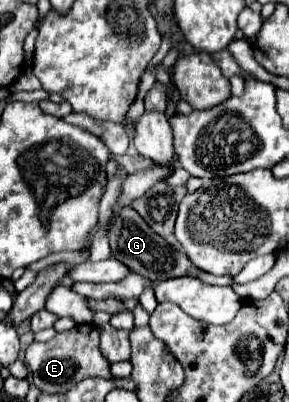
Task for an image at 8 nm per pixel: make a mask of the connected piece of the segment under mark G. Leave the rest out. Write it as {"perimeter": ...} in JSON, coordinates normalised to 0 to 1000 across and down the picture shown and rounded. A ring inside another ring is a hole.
{"perimeter":[[[450,515],[422,525],[422,540],[408,540],[408,550],[394,550],[388,570],[381,570],[381,619],[388,619],[388,639],[422,649],[436,664],[450,664],[450,674],[484,679],[491,689],[519,694],[519,699],[561,699],[561,694],[602,694],[602,689],[685,689],[706,704],[727,709],[803,709],[803,689],[747,689],[727,679],[699,679],[678,659],[657,654],[657,644],[630,629],[609,624],[595,609],[581,609],[554,585],[540,585],[512,555]]]}

